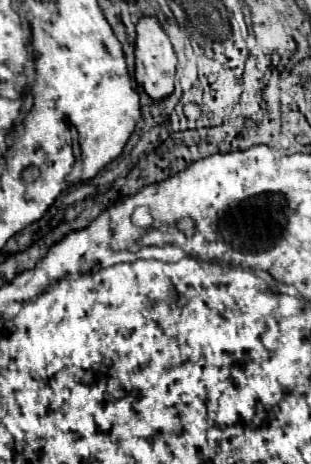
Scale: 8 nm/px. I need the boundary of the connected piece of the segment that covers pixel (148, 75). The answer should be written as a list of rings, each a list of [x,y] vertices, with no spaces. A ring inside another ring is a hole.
[[[143,17],[137,23],[137,45],[135,45],[135,79],[153,101],[163,101],[173,93],[175,87],[175,65],[177,57],[165,35],[161,23],[155,17]]]

